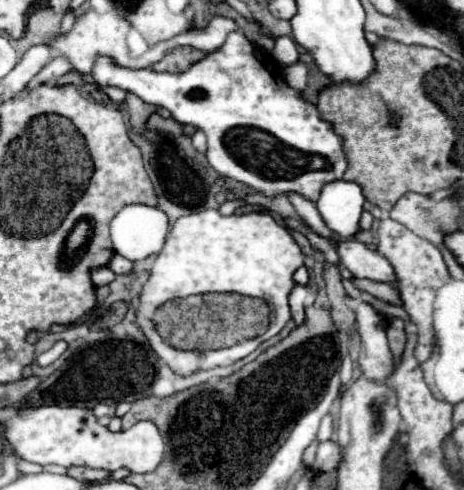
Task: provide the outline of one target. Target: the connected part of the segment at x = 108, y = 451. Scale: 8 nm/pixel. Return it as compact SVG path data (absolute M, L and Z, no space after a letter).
M10 406L2 410L2 424L14 452L22 460L36 462L40 466L88 466L106 472L128 468L136 474L148 474L160 464L164 456L164 440L152 422L138 422L126 432L110 432L106 426L96 422L96 416L88 408L24 406L20 410L12 410Z

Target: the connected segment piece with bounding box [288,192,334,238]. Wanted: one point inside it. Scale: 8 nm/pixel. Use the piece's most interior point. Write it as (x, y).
(306, 208)

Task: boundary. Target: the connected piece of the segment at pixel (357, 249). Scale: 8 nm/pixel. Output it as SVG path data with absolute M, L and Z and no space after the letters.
M356 238L336 242L340 262L358 278L366 276L378 282L392 282L392 266L384 256L378 256L370 246Z

